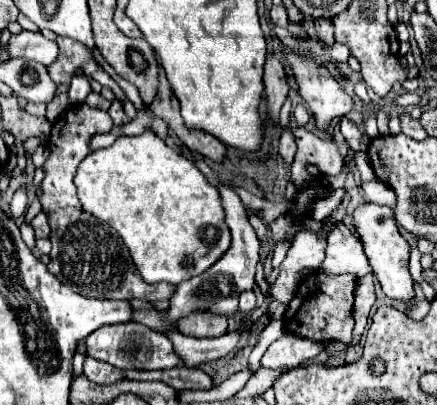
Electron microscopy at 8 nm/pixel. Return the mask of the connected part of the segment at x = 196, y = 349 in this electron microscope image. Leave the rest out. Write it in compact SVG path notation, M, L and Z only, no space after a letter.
M234 330L234 332L226 332L220 338L190 338L184 336L180 332L168 332L166 336L172 340L178 356L182 358L182 362L190 368L194 368L200 362L212 362L212 360L220 360L226 354L230 354L238 340L240 340L242 330Z

